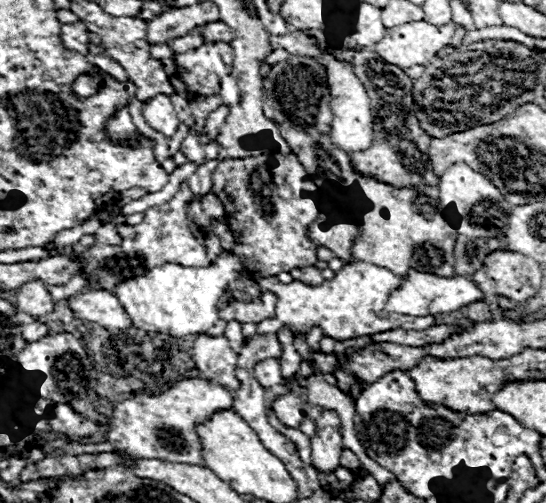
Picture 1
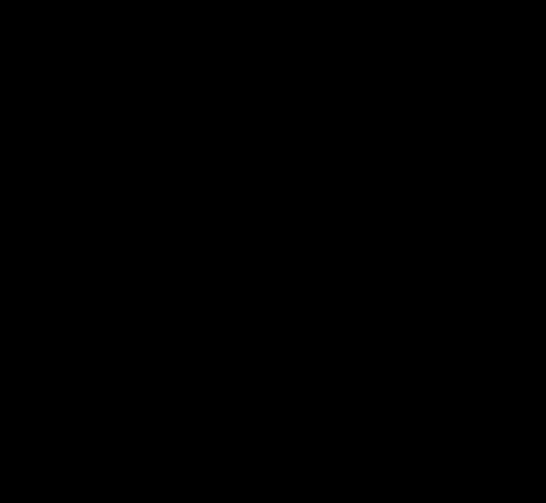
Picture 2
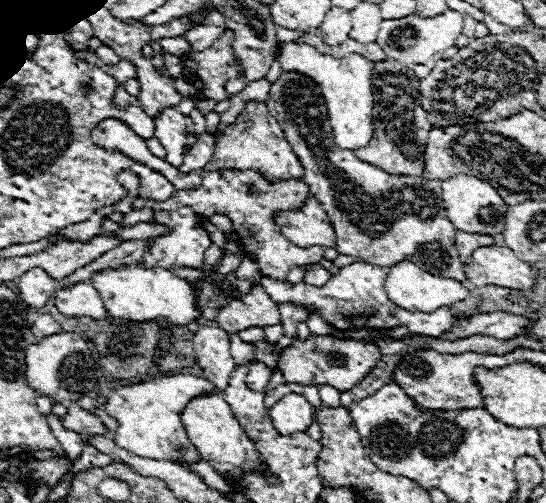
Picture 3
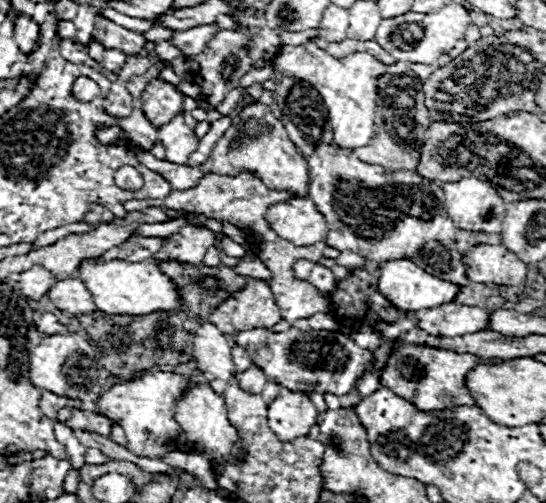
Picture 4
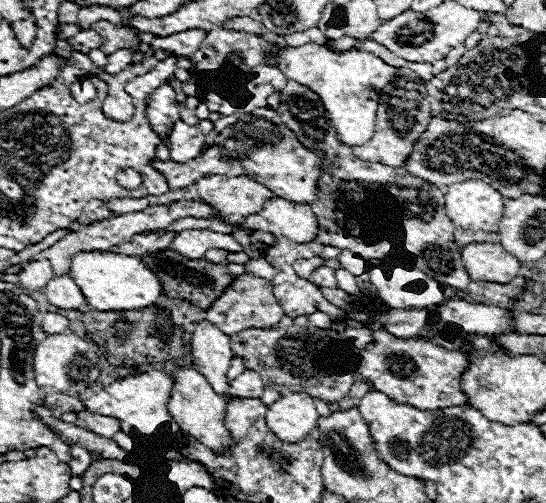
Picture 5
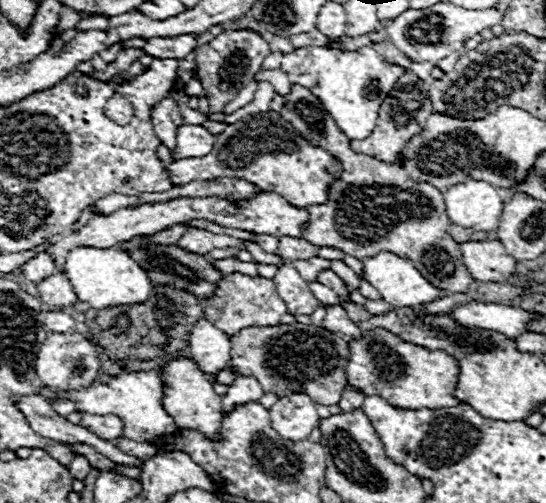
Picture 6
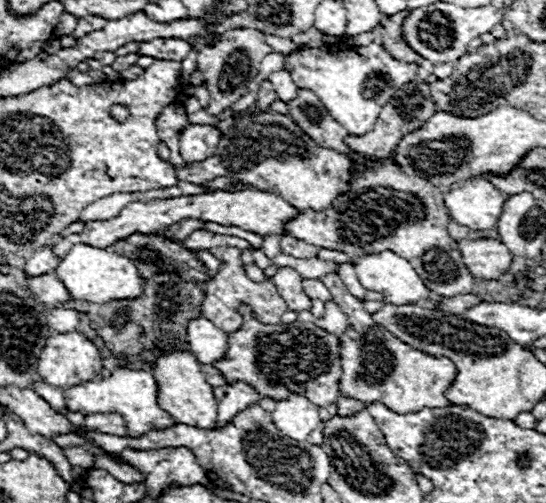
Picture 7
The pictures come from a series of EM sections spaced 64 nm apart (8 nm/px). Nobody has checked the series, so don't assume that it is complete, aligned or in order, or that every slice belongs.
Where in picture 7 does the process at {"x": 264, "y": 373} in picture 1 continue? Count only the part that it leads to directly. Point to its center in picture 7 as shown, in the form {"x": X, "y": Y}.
{"x": 240, "y": 395}

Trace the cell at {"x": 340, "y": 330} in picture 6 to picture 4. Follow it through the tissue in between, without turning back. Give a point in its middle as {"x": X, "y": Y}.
{"x": 370, "y": 341}

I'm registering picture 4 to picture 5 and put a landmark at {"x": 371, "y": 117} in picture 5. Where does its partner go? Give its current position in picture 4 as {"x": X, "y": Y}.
{"x": 371, "y": 117}

